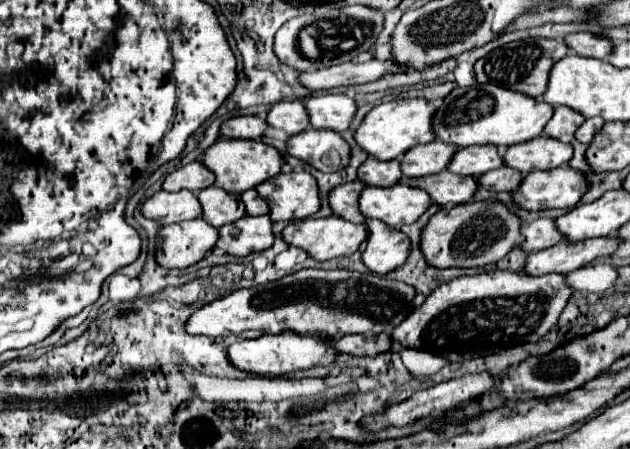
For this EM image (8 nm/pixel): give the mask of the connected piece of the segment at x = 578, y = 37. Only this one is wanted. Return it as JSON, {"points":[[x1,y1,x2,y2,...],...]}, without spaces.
{"points":[[579,32,579,34,569,34,565,36,565,44,575,50,575,54,579,56,587,56,587,58,599,58,599,60,607,60,611,56,611,48,613,42,609,38,591,34,591,32]]}

